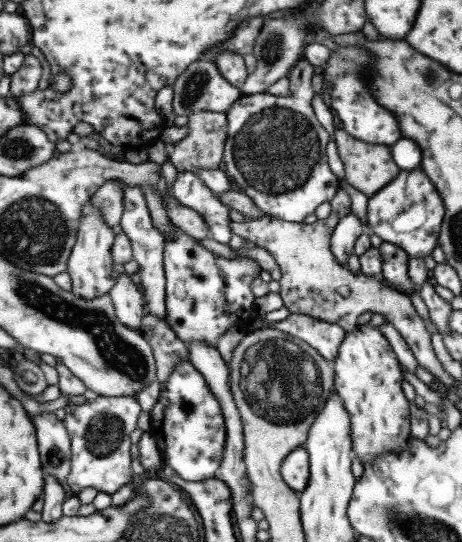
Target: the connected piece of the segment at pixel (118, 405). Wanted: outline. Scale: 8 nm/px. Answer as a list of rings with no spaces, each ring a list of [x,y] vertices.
[[[86,395],[84,405],[66,405],[66,429],[72,437],[72,475],[68,487],[78,495],[92,487],[98,493],[114,495],[120,487],[132,483],[132,433],[138,429],[138,417],[144,411],[136,397],[100,397]]]

